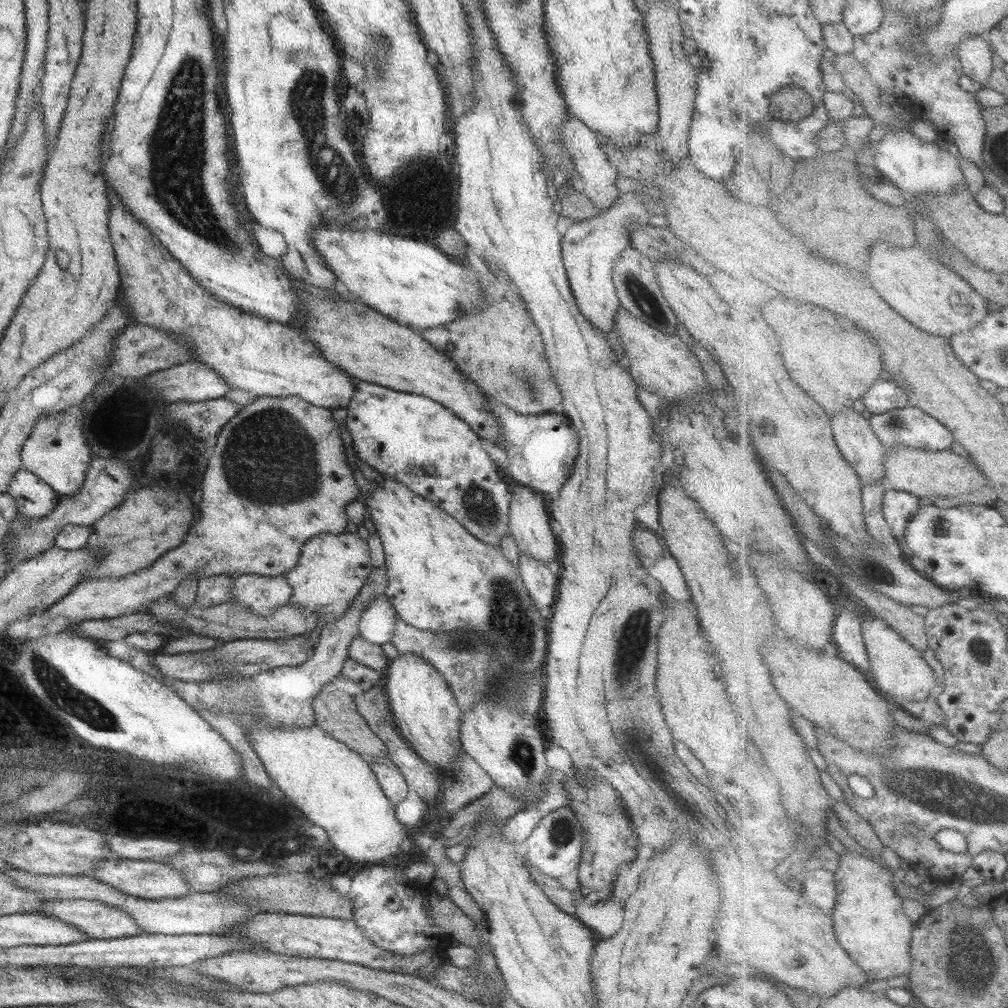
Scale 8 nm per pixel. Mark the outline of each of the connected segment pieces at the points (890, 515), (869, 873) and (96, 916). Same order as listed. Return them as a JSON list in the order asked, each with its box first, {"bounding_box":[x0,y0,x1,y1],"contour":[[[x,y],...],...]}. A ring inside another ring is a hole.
[{"bounding_box":[885,488,922,537],"contour":[[[889,488],[885,498],[885,515],[892,525],[893,533],[908,537],[908,527],[922,507],[919,496]]]},{"bounding_box":[832,850,916,980],"contour":[[[846,850],[836,872],[839,899],[832,911],[839,941],[874,980],[910,977],[916,923],[905,909],[905,899],[894,884],[894,876],[874,855]]]},{"bounding_box":[38,900,144,939],"contour":[[[92,900],[46,902],[38,912],[85,932],[90,939],[124,938],[144,932],[129,914]]]}]

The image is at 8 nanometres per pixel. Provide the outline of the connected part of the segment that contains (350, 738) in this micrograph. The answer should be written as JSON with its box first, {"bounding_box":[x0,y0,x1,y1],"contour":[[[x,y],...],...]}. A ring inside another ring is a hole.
{"bounding_box":[313,682,388,759],"contour":[[[333,682],[325,684],[323,691],[317,694],[313,708],[315,710],[316,726],[323,728],[328,736],[346,744],[351,750],[358,752],[358,755],[362,755],[368,759],[372,757],[388,757],[384,742],[372,732],[365,718],[356,709],[357,706],[354,698],[339,691]]]}

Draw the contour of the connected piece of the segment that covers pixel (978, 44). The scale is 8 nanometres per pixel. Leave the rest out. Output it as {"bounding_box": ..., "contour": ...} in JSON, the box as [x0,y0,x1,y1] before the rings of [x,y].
{"bounding_box":[959,35,994,87],"contour":[[[988,35],[969,36],[961,44],[959,55],[963,60],[965,74],[976,82],[988,87],[993,77],[994,54],[992,42]]]}

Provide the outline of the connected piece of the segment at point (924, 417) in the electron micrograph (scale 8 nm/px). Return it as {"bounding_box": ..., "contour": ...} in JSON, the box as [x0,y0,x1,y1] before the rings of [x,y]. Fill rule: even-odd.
{"bounding_box":[871,404,957,451],"contour":[[[911,404],[904,408],[894,408],[894,410],[884,414],[873,415],[871,423],[884,444],[890,449],[903,444],[912,448],[940,451],[950,449],[950,446],[957,441],[955,433],[952,432],[951,428],[948,428],[947,424],[926,412],[923,407],[916,407]]]}

